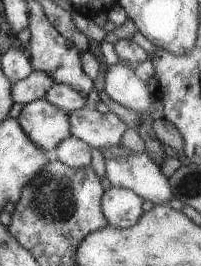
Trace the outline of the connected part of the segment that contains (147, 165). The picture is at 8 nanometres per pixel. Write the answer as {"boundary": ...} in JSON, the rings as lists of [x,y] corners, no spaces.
{"boundary":[[[145,151],[104,160],[105,175],[111,186],[133,190],[145,201],[167,204],[172,197],[168,179]]]}

